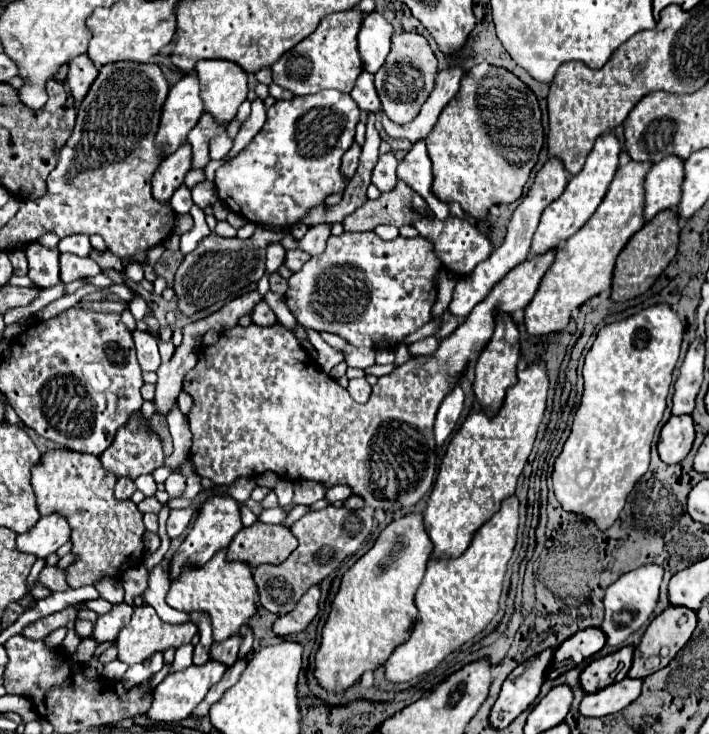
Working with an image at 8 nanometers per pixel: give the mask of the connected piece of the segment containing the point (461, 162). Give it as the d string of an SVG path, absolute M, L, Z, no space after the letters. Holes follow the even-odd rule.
M480 62L462 78L458 98L442 110L438 126L426 138L434 174L432 192L444 202L458 202L464 212L484 220L492 204L510 204L522 196L542 144L544 128L536 94L510 70ZM500 148L528 148L530 156L518 150L518 160L510 160Z

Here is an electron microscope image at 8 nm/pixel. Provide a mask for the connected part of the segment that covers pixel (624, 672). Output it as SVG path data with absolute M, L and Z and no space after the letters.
M624 646L604 658L590 662L580 676L582 688L586 692L596 692L604 686L610 686L612 682L624 680L628 676L630 666L632 666L634 650L636 650L636 646Z

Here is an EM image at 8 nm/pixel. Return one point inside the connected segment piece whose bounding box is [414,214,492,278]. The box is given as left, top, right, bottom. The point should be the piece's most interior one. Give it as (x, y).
(460, 247)

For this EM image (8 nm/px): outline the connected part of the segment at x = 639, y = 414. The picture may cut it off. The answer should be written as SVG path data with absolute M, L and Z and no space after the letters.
M654 304L634 316L600 328L596 340L584 360L584 394L576 410L570 436L562 454L554 462L552 482L558 502L564 510L584 514L594 520L600 530L606 530L626 504L626 496L648 470L650 444L658 422L666 410L666 396L672 382L672 370L680 356L684 326L670 304Z

